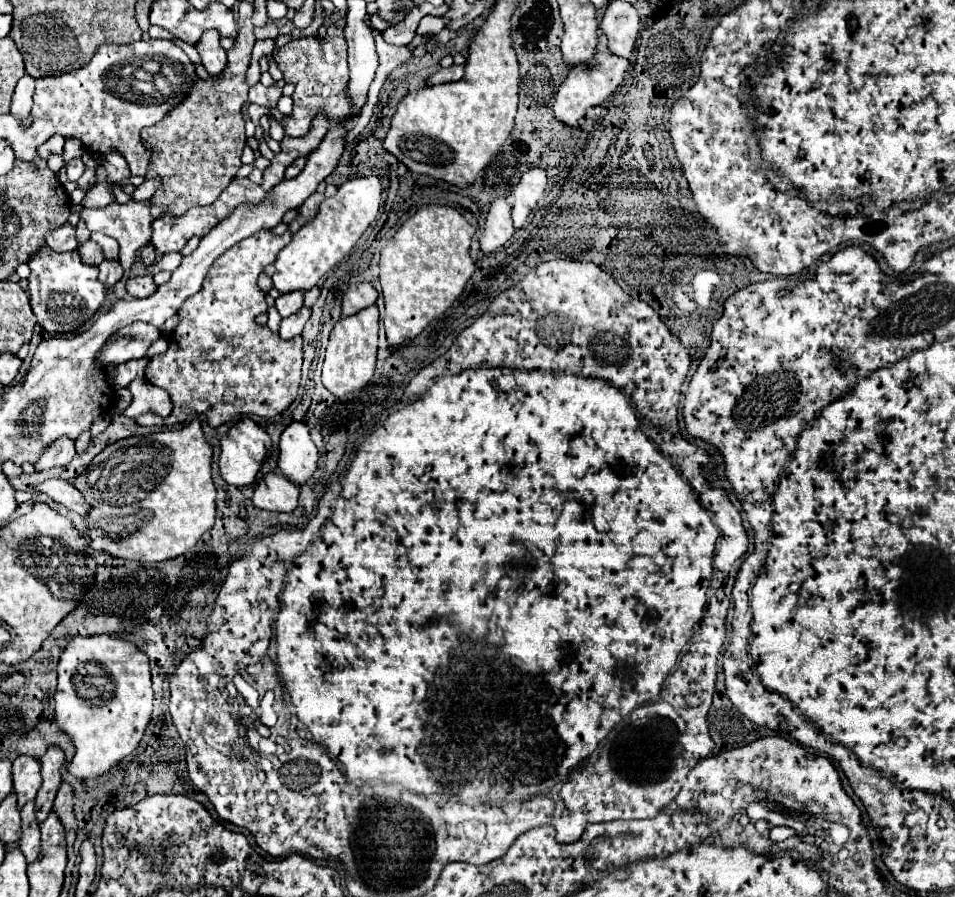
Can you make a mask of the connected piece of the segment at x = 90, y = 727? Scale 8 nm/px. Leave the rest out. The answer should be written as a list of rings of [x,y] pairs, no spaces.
[[[92,635],[92,637],[74,637],[60,655],[58,663],[58,689],[54,695],[56,701],[56,721],[66,731],[76,747],[74,759],[68,763],[68,771],[78,779],[94,779],[108,769],[112,769],[118,761],[130,755],[150,721],[152,715],[152,681],[148,657],[134,643],[114,639],[108,635]]]

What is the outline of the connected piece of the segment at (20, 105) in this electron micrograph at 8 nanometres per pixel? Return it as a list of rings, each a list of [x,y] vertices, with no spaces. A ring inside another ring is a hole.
[[[24,75],[16,85],[14,99],[10,103],[10,115],[14,113],[16,119],[28,117],[32,109],[32,93],[34,93],[34,79],[30,75]]]

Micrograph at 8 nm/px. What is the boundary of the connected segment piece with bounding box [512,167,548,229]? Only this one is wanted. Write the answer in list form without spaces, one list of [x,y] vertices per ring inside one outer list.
[[[532,167],[520,177],[518,185],[512,191],[512,221],[516,229],[522,227],[538,199],[544,195],[546,185],[546,173],[540,167]]]

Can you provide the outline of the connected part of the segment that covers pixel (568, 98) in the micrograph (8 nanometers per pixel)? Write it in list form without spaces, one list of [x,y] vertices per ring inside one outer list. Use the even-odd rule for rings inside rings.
[[[600,33],[598,37],[598,45],[596,45],[596,57],[592,61],[596,61],[592,67],[590,65],[576,65],[570,69],[570,73],[566,75],[564,83],[560,85],[558,93],[556,93],[556,101],[552,105],[554,113],[556,113],[556,119],[570,125],[570,127],[576,127],[578,121],[584,117],[586,109],[592,107],[592,105],[600,105],[602,101],[606,101],[616,89],[618,85],[622,83],[624,79],[624,73],[628,69],[628,59],[624,57],[618,57],[614,53],[610,53],[610,49],[606,47],[606,35]]]

